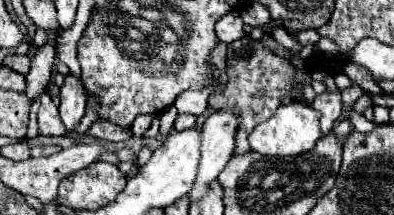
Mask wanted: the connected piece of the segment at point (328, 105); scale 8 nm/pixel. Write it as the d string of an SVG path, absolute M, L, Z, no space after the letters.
M328 91L328 93L322 93L314 99L312 103L314 109L318 109L322 113L322 119L320 119L320 125L322 125L322 133L328 135L334 121L340 117L342 113L342 101L340 101L340 91Z

